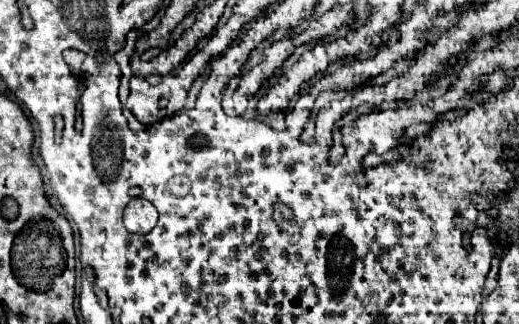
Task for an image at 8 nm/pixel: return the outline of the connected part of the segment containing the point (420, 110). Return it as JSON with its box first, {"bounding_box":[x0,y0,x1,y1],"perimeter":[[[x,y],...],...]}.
{"bounding_box":[341,100,437,168],"perimeter":[[[405,100],[405,104],[397,106],[395,110],[381,110],[381,112],[371,112],[371,114],[363,114],[359,118],[355,118],[351,124],[341,128],[341,142],[347,148],[347,166],[351,168],[359,168],[361,158],[369,152],[375,154],[383,154],[395,146],[399,146],[403,142],[403,134],[405,128],[409,128],[411,124],[417,122],[435,122],[437,112],[435,112],[435,100],[431,100],[431,106],[427,104],[419,104],[417,100]]]}

